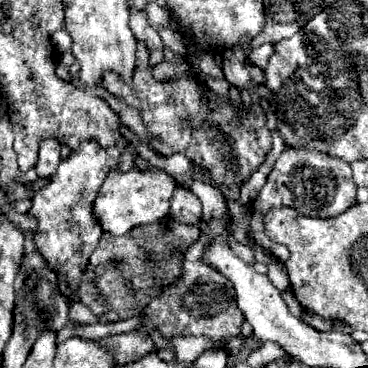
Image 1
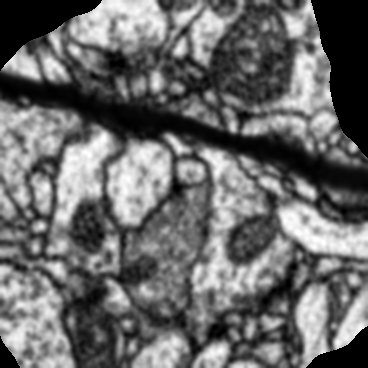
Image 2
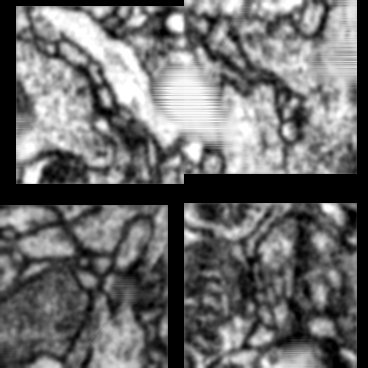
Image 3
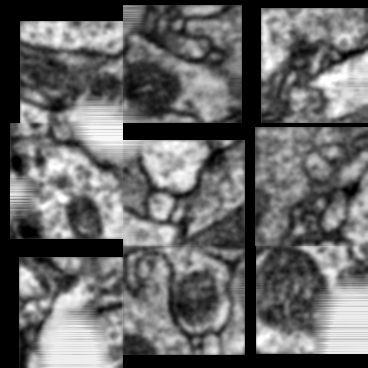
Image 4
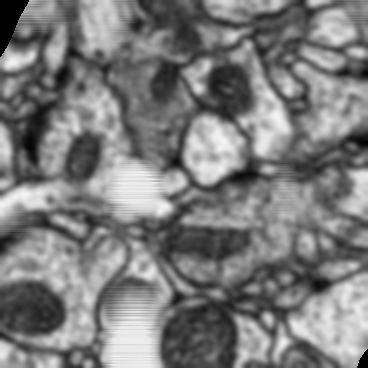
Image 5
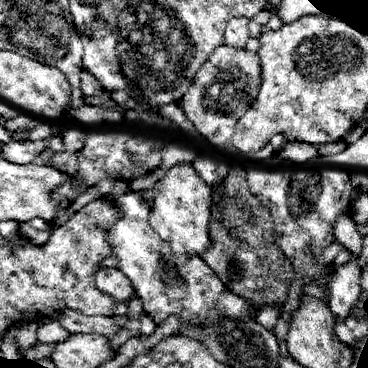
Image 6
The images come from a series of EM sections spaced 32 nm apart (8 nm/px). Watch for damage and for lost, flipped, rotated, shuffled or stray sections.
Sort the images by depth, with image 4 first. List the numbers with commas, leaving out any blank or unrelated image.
4, 5, 2, 6, 1, 3

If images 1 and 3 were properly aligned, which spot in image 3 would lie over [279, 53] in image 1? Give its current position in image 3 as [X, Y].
[243, 337]

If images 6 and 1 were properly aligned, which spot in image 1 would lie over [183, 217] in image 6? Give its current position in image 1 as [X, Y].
[131, 199]

